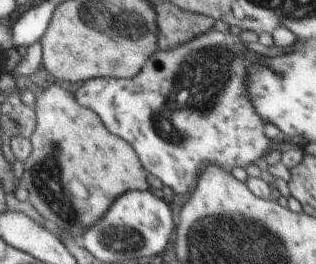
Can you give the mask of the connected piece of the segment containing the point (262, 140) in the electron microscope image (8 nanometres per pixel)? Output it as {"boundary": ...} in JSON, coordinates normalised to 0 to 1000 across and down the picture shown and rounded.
{"boundary":[[[668,110],[573,174],[541,189],[503,186],[478,205],[421,295],[275,299],[234,352],[237,379],[250,402],[294,417],[351,508],[389,523],[427,568],[465,655],[503,674],[554,735],[585,735],[598,712],[623,705],[636,652],[661,621],[718,652],[750,633],[775,640],[839,595],[873,545],[835,508],[842,466],[782,371],[775,318],[791,242],[778,201],[788,201],[788,182],[759,140]]]}

